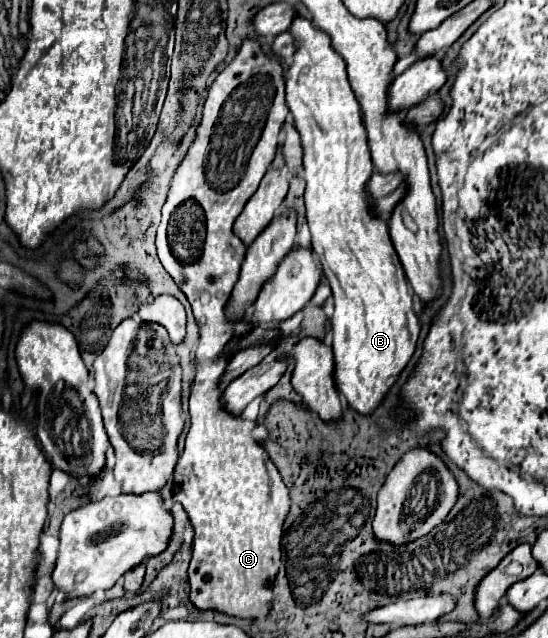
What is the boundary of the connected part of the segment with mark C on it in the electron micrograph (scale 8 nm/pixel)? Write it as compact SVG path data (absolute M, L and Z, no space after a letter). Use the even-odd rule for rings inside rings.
M244 38L234 60L216 76L206 92L196 138L172 176L156 236L158 258L178 288L186 294L200 332L196 348L196 376L190 394L192 426L174 472L174 494L194 526L194 546L188 568L188 600L198 610L214 610L234 618L266 618L272 612L274 592L270 586L280 570L282 526L290 510L288 488L284 486L264 446L252 436L256 422L224 412L224 402L220 398L220 378L232 360L232 356L226 356L224 348L228 348L230 340L244 338L254 330L250 314L238 322L230 320L226 314L226 304L246 254L244 242L234 234L234 222L250 196L258 190L260 180L276 156L280 144L278 134L290 112L284 96L284 70L280 60L266 56L258 40Z

